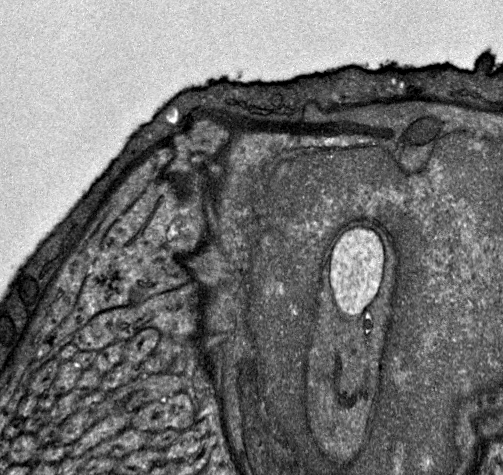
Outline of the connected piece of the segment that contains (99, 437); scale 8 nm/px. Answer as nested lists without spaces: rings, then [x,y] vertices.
[[[132,414],[111,415],[94,424],[84,435],[71,445],[68,457],[78,458],[100,443],[120,434],[129,427]]]

